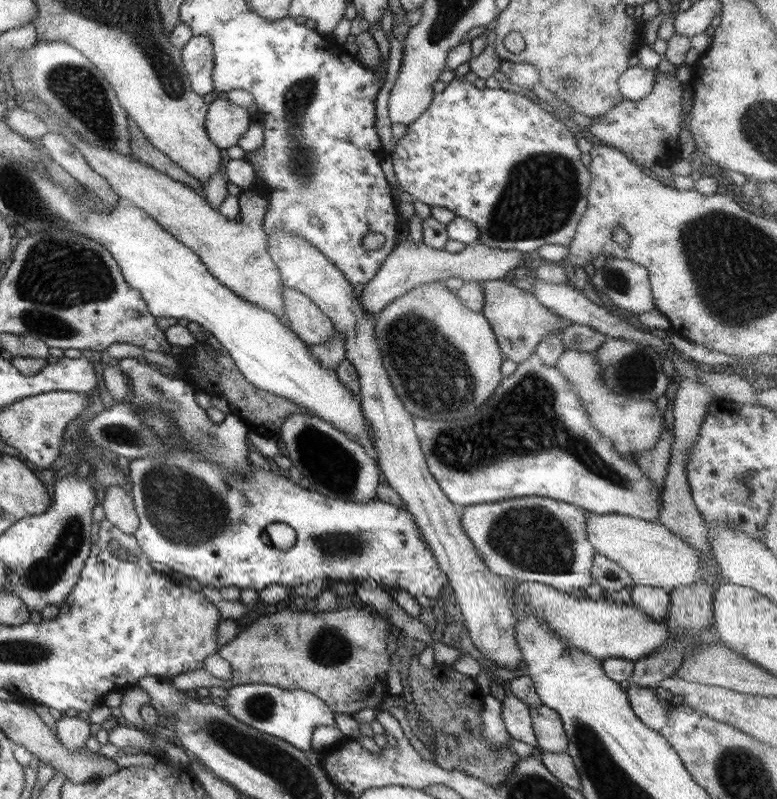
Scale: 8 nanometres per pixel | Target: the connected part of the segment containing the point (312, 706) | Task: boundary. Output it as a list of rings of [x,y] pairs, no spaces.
[[[240,684],[227,689],[222,707],[241,724],[269,736],[284,740],[293,748],[307,751],[315,727],[333,726],[333,711],[314,694],[304,690],[287,690],[267,684]]]

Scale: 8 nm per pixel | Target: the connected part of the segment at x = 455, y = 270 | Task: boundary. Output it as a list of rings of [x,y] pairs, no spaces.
[[[411,238],[398,239],[393,250],[389,252],[378,272],[363,285],[361,295],[357,297],[359,304],[370,314],[378,315],[391,301],[405,295],[427,282],[445,281],[447,278],[459,278],[469,282],[481,282],[493,279],[503,279],[505,274],[522,263],[522,252],[518,250],[499,250],[483,246],[479,242],[465,245],[461,252],[450,253],[436,249],[426,244],[415,243]]]

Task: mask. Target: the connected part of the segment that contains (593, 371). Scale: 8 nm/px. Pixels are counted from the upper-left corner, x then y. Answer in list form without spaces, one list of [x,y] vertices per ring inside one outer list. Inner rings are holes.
[[[564,350],[555,361],[554,367],[561,372],[571,383],[572,391],[581,399],[583,408],[587,411],[591,424],[614,446],[614,449],[627,458],[635,458],[638,452],[650,449],[657,442],[660,435],[660,426],[663,425],[662,413],[654,405],[653,400],[627,400],[624,396],[613,396],[613,393],[600,380],[599,367],[594,352],[581,352],[580,350]]]

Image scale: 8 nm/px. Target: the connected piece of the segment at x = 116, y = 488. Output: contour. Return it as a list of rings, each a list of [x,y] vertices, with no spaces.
[[[111,485],[104,492],[105,498],[100,506],[105,513],[104,520],[107,520],[123,534],[133,535],[133,532],[139,526],[139,520],[134,512],[129,488],[123,488],[121,485]]]

